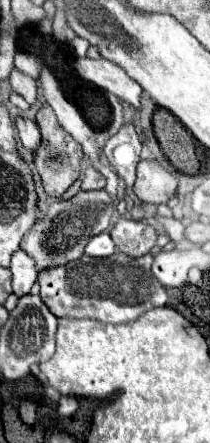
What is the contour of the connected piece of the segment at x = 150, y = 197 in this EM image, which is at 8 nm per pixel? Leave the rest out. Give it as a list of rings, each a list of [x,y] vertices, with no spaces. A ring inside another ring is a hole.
[[[140,160],[136,168],[134,194],[148,204],[166,204],[178,188],[176,176],[166,172],[156,160]]]

